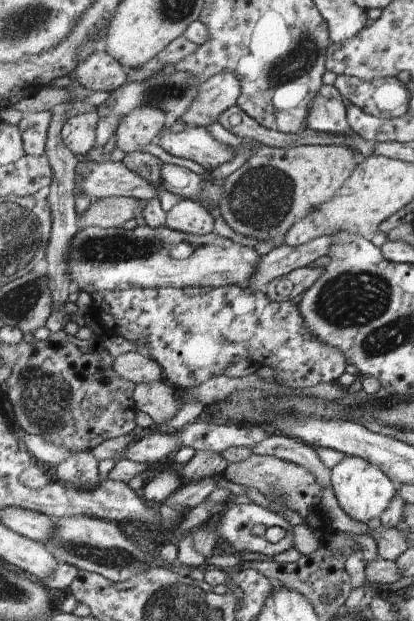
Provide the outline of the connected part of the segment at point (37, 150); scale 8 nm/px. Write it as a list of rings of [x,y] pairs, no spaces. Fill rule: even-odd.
[[[52,111],[28,112],[20,120],[17,126],[21,130],[27,154],[41,157],[45,153],[52,117]]]

